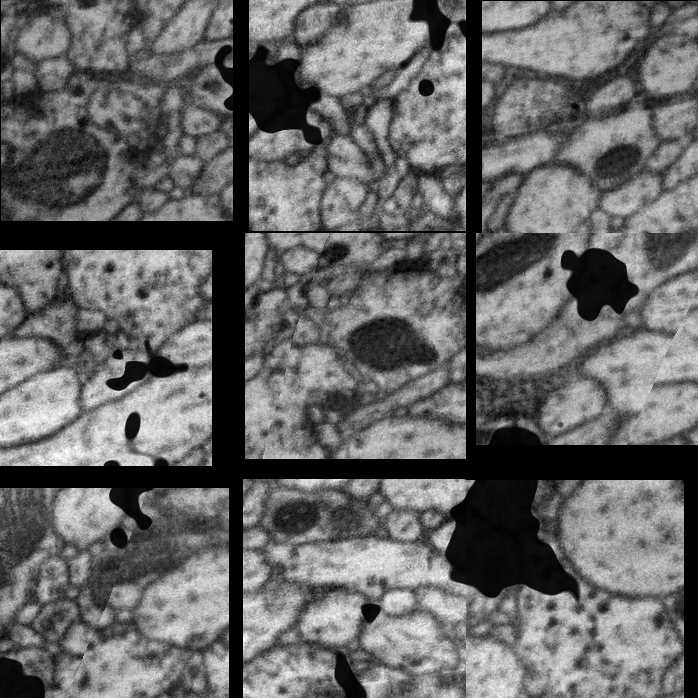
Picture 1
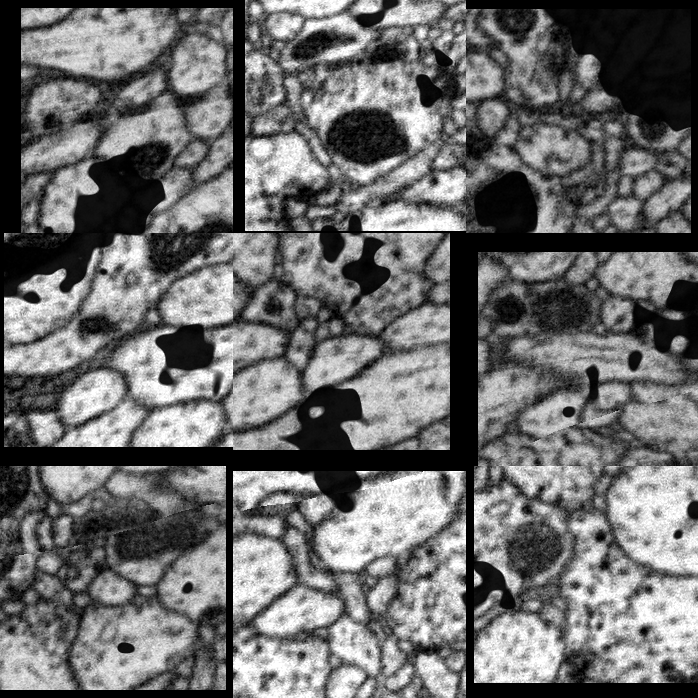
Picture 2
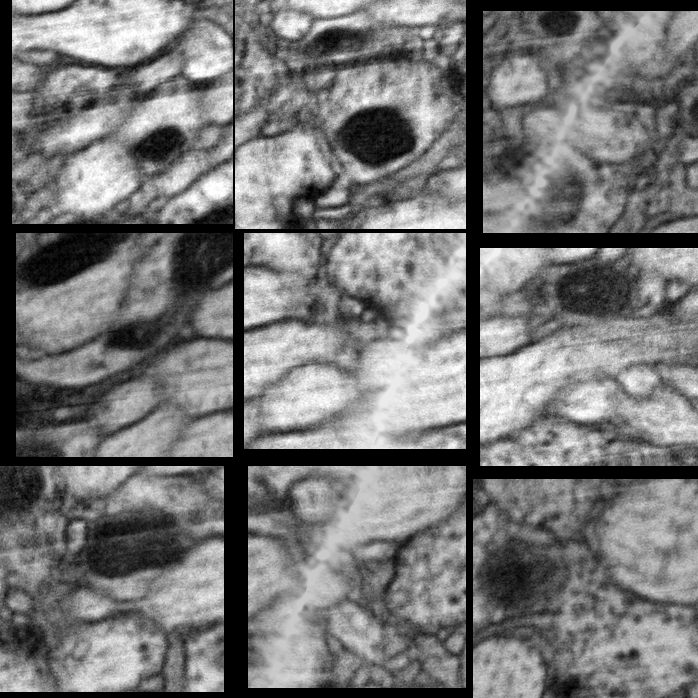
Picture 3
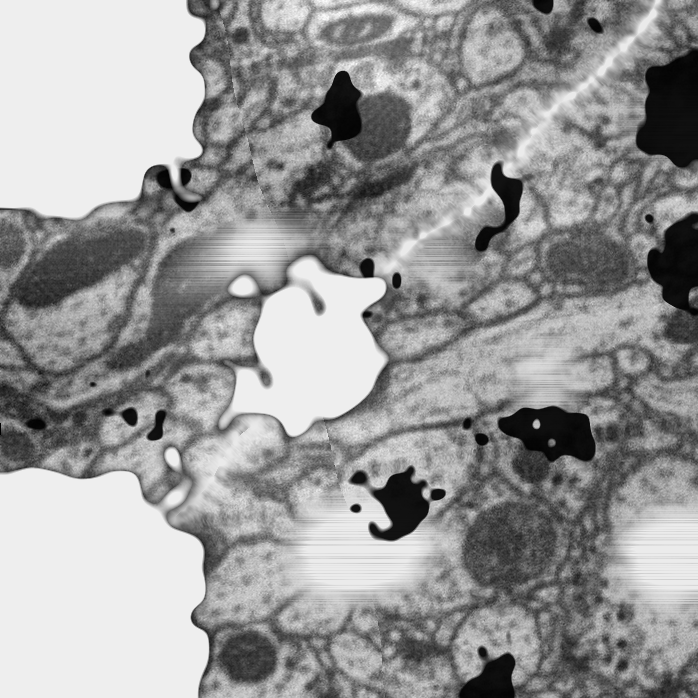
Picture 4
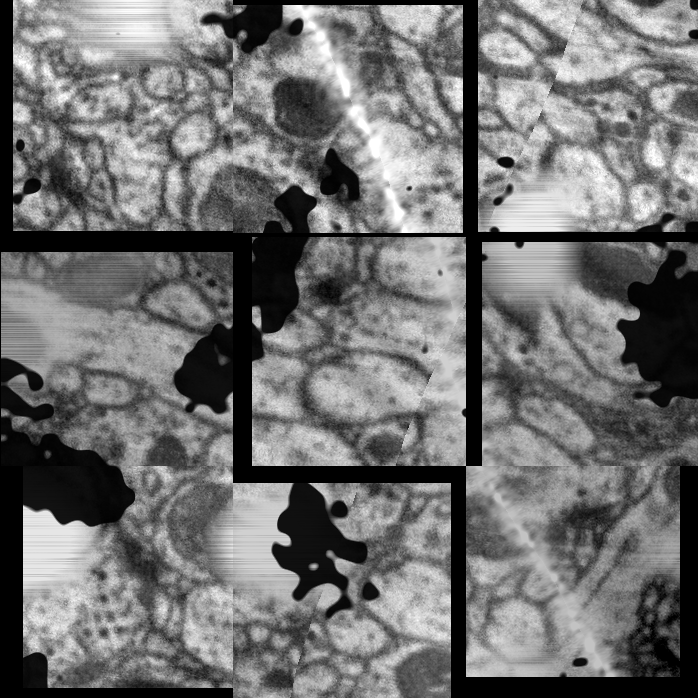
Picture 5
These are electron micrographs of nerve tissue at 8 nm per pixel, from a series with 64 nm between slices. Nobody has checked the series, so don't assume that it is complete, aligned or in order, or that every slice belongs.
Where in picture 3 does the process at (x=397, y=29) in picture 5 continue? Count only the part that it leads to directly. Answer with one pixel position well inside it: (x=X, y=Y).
(x=291, y=25)

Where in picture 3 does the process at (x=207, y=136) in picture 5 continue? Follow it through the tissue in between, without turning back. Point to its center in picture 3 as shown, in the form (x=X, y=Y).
(x=494, y=194)

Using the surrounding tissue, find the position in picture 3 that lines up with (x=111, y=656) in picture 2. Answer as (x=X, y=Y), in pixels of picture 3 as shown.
(x=83, y=673)

